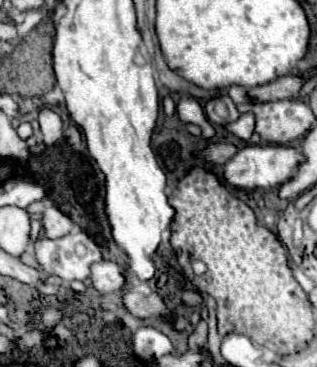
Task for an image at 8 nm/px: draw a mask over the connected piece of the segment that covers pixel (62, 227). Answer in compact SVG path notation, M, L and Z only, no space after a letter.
M50 205L42 213L42 227L44 227L46 239L60 239L60 237L76 231L74 223L70 223L70 219L66 219L66 215L62 215L62 211L58 211L58 207L54 207L54 205Z

